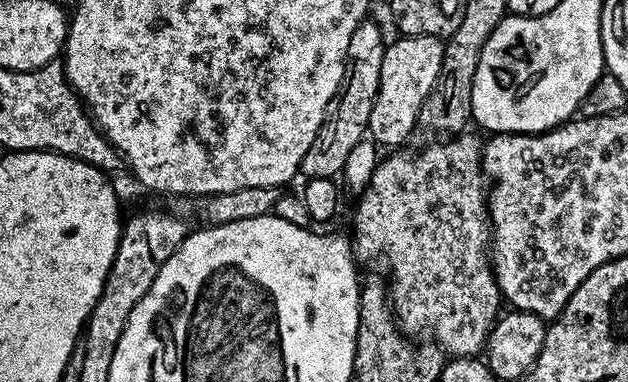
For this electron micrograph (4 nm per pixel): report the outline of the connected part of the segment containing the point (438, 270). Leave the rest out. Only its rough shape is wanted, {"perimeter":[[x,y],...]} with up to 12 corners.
{"perimeter":[[482,138],[382,156],[353,209],[406,335],[477,357],[503,309]]}

